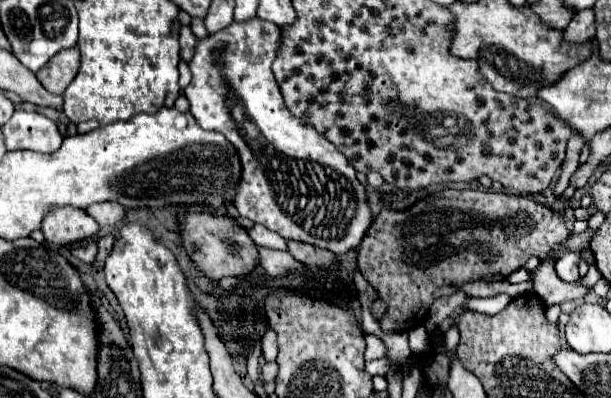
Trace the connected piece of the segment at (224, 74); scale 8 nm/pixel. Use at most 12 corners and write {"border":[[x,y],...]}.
{"border":[[280,26],[198,40],[184,94],[240,154],[240,216],[334,254],[372,222],[332,142],[284,106]]}

